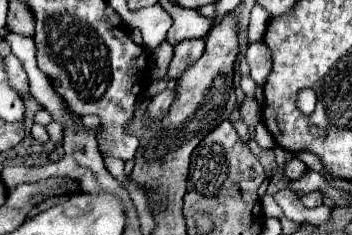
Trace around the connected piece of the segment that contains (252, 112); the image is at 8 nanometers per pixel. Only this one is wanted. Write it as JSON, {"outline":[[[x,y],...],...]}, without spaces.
{"outline":[[[245,98],[245,102],[241,104],[241,118],[247,122],[247,126],[257,126],[257,122],[261,120],[259,118],[259,102],[251,100],[251,98]]]}

